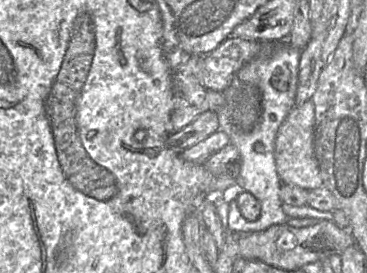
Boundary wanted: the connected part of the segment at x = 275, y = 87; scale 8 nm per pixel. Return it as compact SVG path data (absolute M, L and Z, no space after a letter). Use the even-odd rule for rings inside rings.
M286 41L266 43L257 56L242 66L222 92L225 104L215 112L219 121L218 131L225 132L240 153L240 173L236 183L250 192L261 206L259 218L248 221L241 215L236 199L231 200L228 233L263 231L272 225L286 224L291 219L282 210L283 201L279 195L282 182L276 169L274 147L279 127L295 106L300 54L301 50Z

